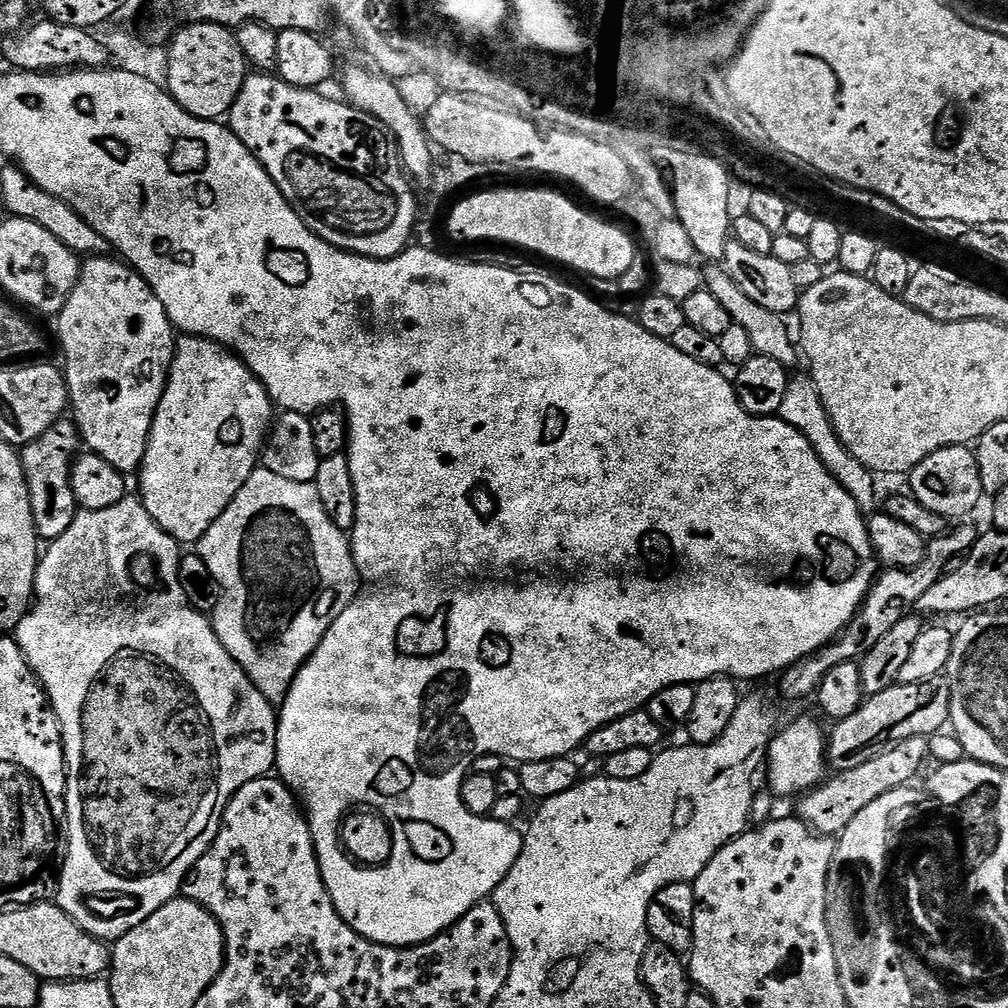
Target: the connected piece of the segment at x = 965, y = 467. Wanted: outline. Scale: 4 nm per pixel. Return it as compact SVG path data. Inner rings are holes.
M962 444L938 450L934 454L930 454L922 462L918 462L918 466L910 473L910 480L912 480L911 495L915 496L918 502L922 502L922 506L926 506L926 510L934 510L934 514L945 518L953 518L952 516L970 517L968 515L980 504L980 496L985 495L982 478L978 478L976 453L971 447Z

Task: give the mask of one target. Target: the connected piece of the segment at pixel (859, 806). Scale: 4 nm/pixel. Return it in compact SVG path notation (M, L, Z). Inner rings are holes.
M915 736L906 738L898 742L886 754L878 758L870 758L870 762L862 762L862 766L854 766L854 770L835 773L831 778L825 779L816 785L810 792L803 793L799 797L800 812L799 819L803 820L817 833L835 837L843 832L846 826L850 826L850 818L854 814L860 813L874 798L886 794L895 788L902 788L913 783L916 771L920 768L920 763L929 759L928 751L929 737Z

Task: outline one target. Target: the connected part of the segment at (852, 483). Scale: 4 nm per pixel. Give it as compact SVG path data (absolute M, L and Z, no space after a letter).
M793 375L789 379L788 389L786 395L782 397L782 406L778 416L790 426L794 426L794 430L798 430L804 435L806 442L810 442L810 446L814 446L814 454L818 454L822 466L826 466L826 470L830 474L834 474L836 481L852 495L854 502L858 502L861 512L872 514L877 511L878 500L876 504L874 473L866 466L862 466L862 462L858 462L858 458L854 458L854 454L850 454L850 450L846 450L846 446L838 438L838 434L826 414L826 406L820 400L818 386L812 380L811 375Z

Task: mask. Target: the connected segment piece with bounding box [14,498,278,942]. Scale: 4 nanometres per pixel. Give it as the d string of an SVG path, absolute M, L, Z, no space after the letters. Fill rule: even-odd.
M125 498L118 502L118 506L110 506L106 510L81 511L74 518L70 530L66 530L62 538L51 541L41 555L36 565L34 599L14 633L22 654L44 685L52 709L58 714L64 761L68 767L68 853L64 859L64 868L60 871L60 889L56 891L54 902L63 912L70 914L70 918L74 918L82 930L105 942L122 939L127 932L134 930L134 926L146 922L150 914L181 895L188 871L214 842L226 806L236 791L246 786L246 782L254 782L269 775L276 766L277 709L264 697L262 690L254 686L246 670L242 670L242 666L230 658L226 646L222 646L218 634L212 629L211 619L190 604L186 594L182 594L182 582L178 582L181 555L181 545L170 534L166 534L166 530L162 530L154 518L150 518L139 498ZM99 892L121 892L124 896L133 896L136 909L124 912L121 916L108 916L105 920L99 920L87 904L88 896L96 896Z

